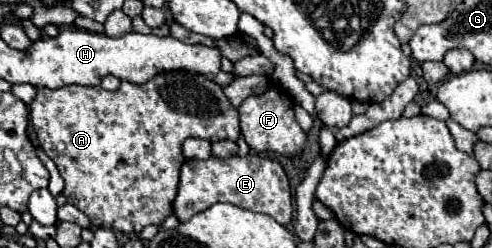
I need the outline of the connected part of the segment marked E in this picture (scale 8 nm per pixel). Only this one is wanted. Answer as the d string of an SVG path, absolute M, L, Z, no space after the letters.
M248 153L246 157L232 155L228 159L210 157L206 161L190 159L184 161L180 173L178 195L174 201L174 213L180 221L188 221L196 213L208 209L214 203L232 203L236 207L264 213L274 217L280 225L288 225L292 221L292 195L288 177L278 159L270 159L258 153Z

